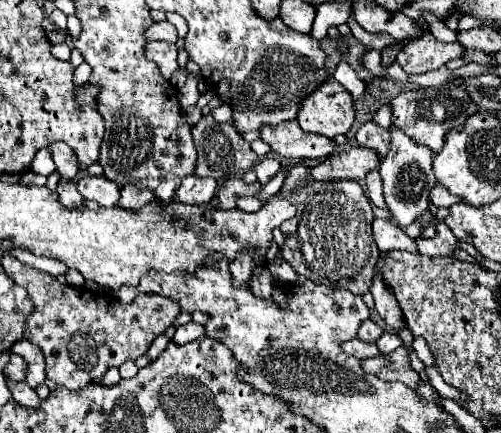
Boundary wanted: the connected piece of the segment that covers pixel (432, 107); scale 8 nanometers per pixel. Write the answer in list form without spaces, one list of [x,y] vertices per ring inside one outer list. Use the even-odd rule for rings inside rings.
[[[450,77],[442,87],[406,91],[392,99],[392,123],[400,127],[406,135],[410,135],[414,141],[428,145],[434,153],[442,149],[444,137],[450,127],[460,129],[466,119],[478,111],[480,107],[472,101],[472,97],[468,97],[468,89],[464,85],[464,79],[460,77]]]

